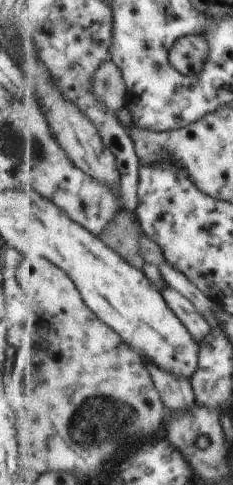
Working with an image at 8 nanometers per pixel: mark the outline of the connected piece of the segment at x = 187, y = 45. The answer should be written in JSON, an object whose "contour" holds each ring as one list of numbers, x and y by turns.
{"contour":[[201,35,185,37,183,41,177,41,170,59,181,73,199,75,205,67,205,61,209,59,209,43]]}

